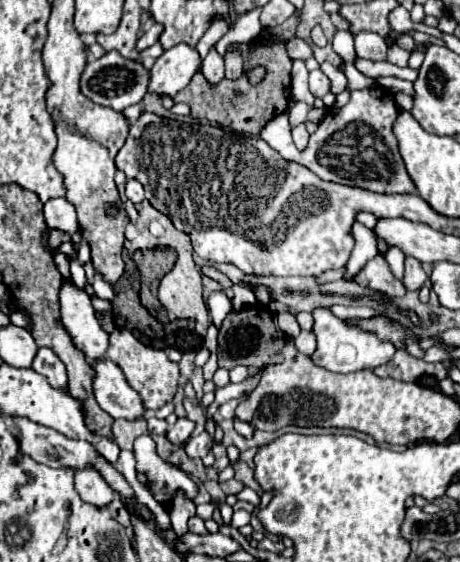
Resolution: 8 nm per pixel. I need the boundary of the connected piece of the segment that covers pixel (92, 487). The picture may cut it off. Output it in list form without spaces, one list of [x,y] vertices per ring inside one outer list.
[[[94,467],[72,471],[74,471],[74,489],[82,501],[104,509],[114,499],[114,489],[102,479],[102,475]]]

